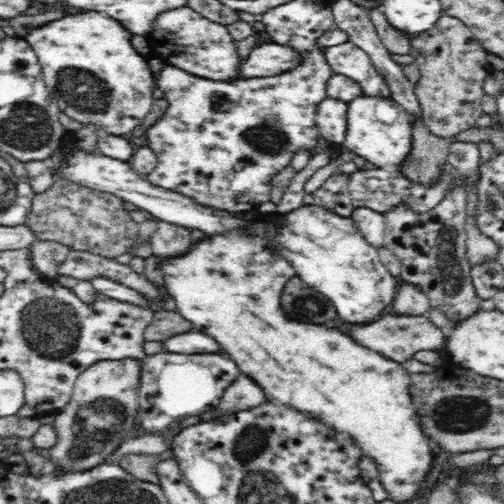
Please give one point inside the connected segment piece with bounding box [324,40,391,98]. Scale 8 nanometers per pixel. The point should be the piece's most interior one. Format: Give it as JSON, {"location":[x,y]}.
{"location":[347,59]}

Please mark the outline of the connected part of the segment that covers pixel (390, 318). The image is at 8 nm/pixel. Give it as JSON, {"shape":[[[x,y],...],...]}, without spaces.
{"shape":[[[383,314],[378,319],[378,322],[370,324],[370,326],[350,326],[348,328],[348,336],[352,336],[354,340],[358,340],[362,346],[372,348],[374,352],[380,352],[392,360],[396,360],[402,364],[406,360],[413,358],[416,352],[420,350],[442,350],[444,345],[444,332],[426,315],[408,316],[407,314]]]}

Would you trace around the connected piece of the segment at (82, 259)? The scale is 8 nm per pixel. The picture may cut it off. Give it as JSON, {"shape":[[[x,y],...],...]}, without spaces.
{"shape":[[[70,250],[66,260],[62,262],[57,271],[62,276],[72,276],[72,278],[79,280],[90,280],[97,276],[111,278],[136,290],[145,296],[149,302],[162,304],[163,301],[160,288],[148,280],[144,274],[136,273],[130,268],[130,265],[120,264],[114,259],[91,252]]]}

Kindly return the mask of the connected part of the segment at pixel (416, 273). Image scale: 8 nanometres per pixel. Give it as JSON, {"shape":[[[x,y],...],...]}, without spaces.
{"shape":[[[456,185],[432,210],[424,214],[411,212],[404,204],[396,204],[392,210],[383,213],[384,246],[400,261],[400,280],[416,285],[428,297],[431,308],[437,308],[449,316],[454,322],[451,326],[488,305],[478,298],[472,284],[470,261],[466,255],[466,201],[467,191]]]}

